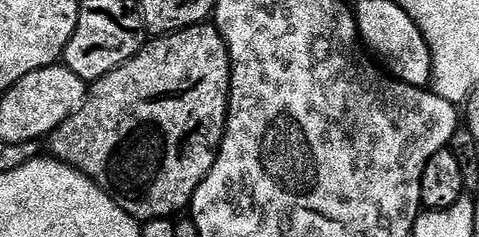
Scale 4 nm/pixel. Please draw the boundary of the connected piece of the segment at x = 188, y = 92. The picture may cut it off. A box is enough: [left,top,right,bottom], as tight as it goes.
[50,22,222,221]

